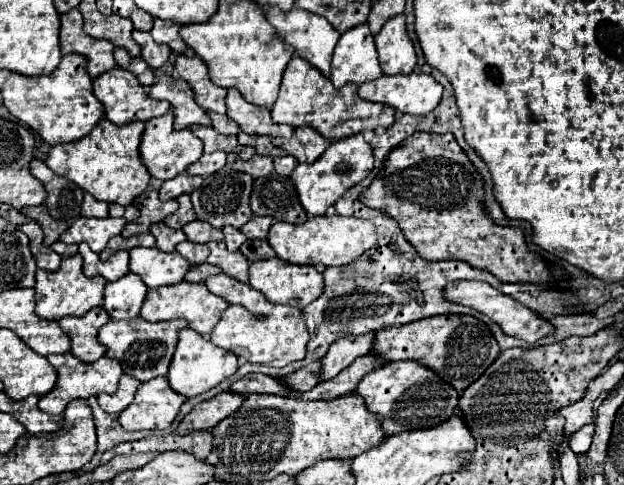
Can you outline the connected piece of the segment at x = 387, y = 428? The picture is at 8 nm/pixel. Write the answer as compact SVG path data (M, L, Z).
M411 360L391 362L371 370L365 378L361 378L353 394L359 394L365 400L367 410L377 414L385 436L395 436L417 428L435 428L453 416L459 402L459 394L453 386L443 382L429 368Z

